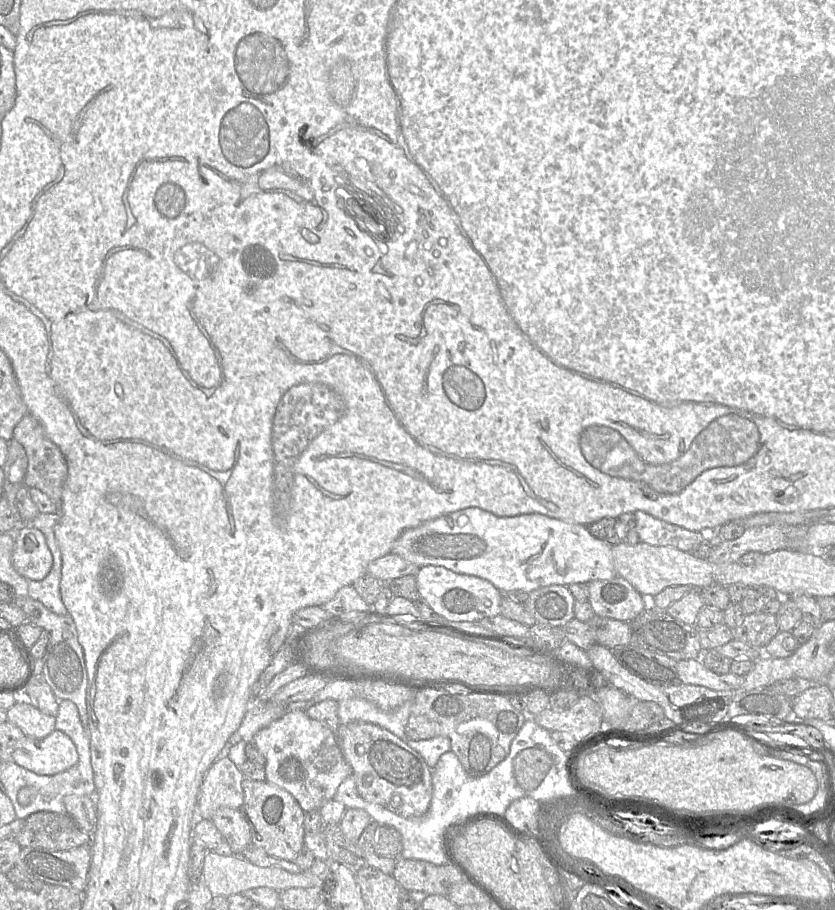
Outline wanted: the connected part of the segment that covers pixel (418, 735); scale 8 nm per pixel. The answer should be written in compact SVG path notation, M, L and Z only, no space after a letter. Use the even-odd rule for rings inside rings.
M424 689L413 692L413 704L405 728L412 740L426 740L444 736L450 740L451 751L457 756L465 772L479 778L491 771L509 754L512 740L529 716L515 709L508 697L497 694L458 694L446 690Z

